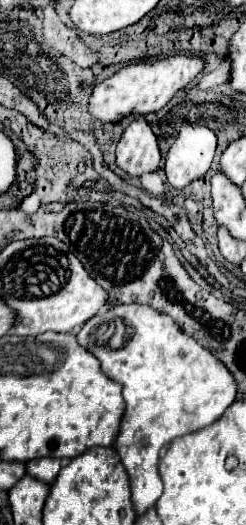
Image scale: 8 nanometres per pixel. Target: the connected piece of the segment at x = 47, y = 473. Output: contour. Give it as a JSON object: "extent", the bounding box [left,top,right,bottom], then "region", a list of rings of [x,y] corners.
{"extent":[28,458,60,484],"region":[[[38,458],[38,460],[30,460],[28,462],[28,474],[42,480],[42,482],[48,482],[52,484],[60,472],[60,460],[58,458]]]}

